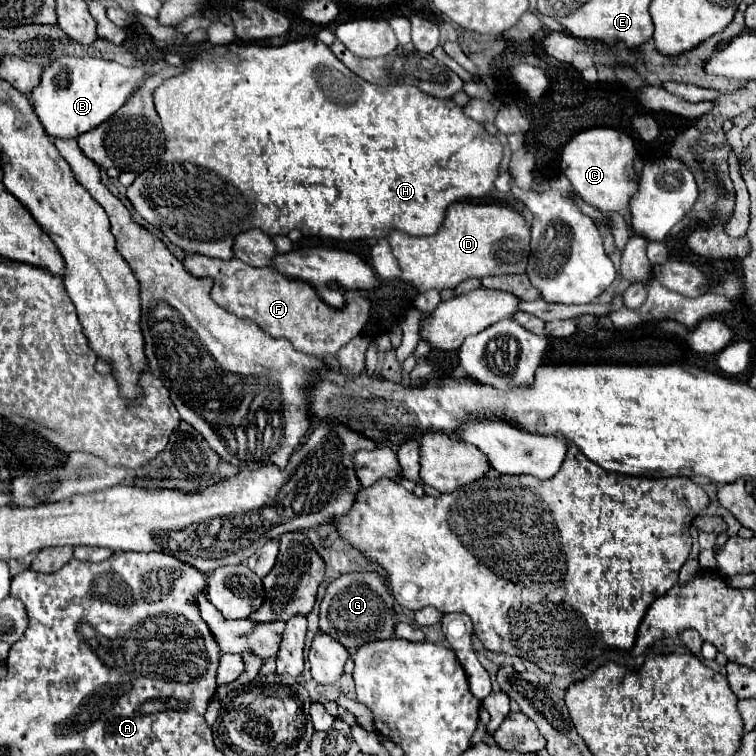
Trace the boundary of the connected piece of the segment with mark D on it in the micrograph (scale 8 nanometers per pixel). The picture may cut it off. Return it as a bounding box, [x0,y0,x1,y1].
[388,201,530,291]

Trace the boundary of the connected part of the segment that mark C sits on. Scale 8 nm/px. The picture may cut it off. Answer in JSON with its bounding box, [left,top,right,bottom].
[560,127,638,223]

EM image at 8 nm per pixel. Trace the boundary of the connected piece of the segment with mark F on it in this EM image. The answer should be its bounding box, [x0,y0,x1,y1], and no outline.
[182,255,372,357]

